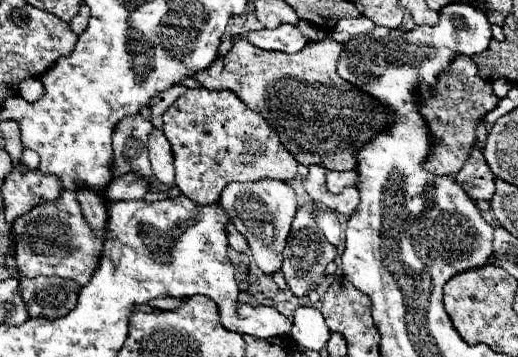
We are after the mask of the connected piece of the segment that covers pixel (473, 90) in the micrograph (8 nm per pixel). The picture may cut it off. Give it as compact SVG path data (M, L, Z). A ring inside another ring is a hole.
M457 54L449 66L439 74L435 88L421 84L417 88L417 108L425 120L425 124L431 128L431 140L433 148L429 150L429 158L425 158L425 170L433 174L445 174L453 176L457 174L465 160L469 158L469 152L475 138L475 124L497 106L497 98L493 96L491 84L485 82L477 74L477 66L469 56Z

